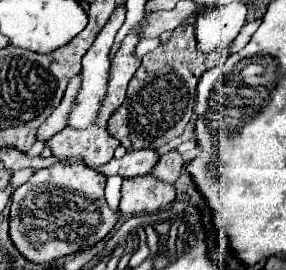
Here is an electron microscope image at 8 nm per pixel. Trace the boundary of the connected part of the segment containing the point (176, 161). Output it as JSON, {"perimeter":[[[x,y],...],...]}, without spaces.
{"perimeter":[[[170,150],[170,154],[164,154],[158,164],[154,166],[152,174],[158,176],[160,180],[166,180],[166,182],[176,182],[178,176],[180,176],[180,170],[184,168],[184,158],[182,154],[178,154],[178,150]]]}

